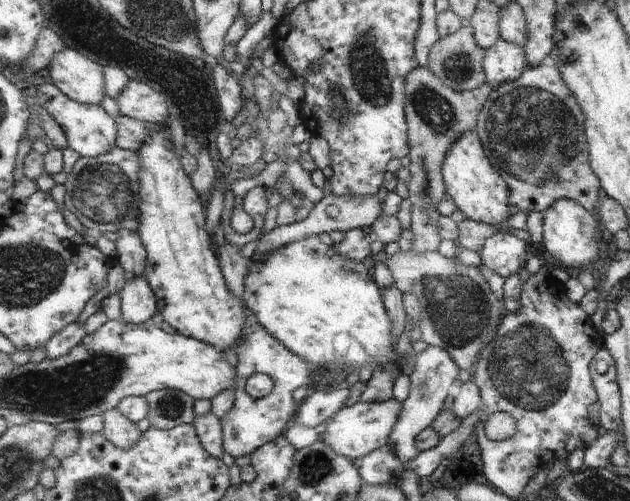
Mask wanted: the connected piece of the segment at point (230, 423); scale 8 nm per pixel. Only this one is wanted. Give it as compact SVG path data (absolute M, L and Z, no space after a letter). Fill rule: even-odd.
M250 312L245 322L245 338L240 340L240 345L236 346L235 351L238 355L236 370L239 378L239 384L235 388L236 404L231 412L221 419L224 448L234 459L254 454L265 444L285 435L299 411L299 402L293 396L295 390L297 388L311 390L315 384L313 366L288 350L279 339L272 336L270 331L257 321L257 316ZM259 373L273 380L273 388L267 396L255 400L245 392L244 380Z

